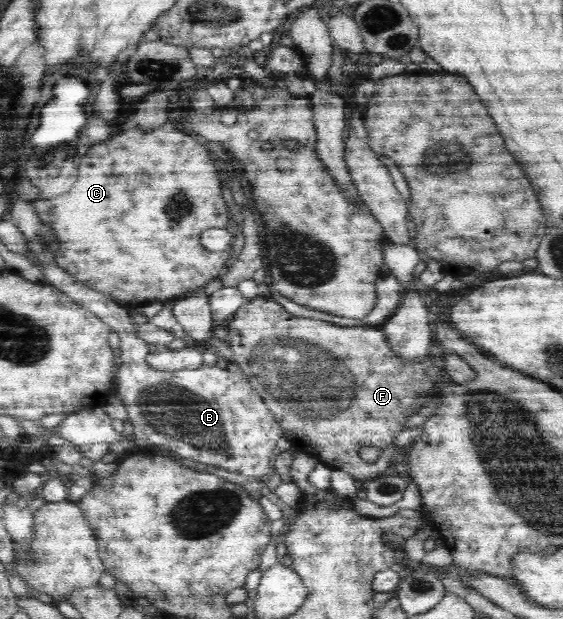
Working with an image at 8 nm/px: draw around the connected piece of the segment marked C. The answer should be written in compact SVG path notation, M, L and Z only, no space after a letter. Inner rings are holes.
M127 130L113 140L90 148L81 160L77 160L81 164L79 177L68 192L32 202L39 221L51 225L59 239L60 250L55 254L55 263L79 282L106 294L115 302L121 302L123 306L143 302L147 298L167 300L215 280L225 268L230 250L209 252L199 240L205 230L227 226L227 204L221 192L223 178L219 176L207 146L197 144L191 136L179 130Z

